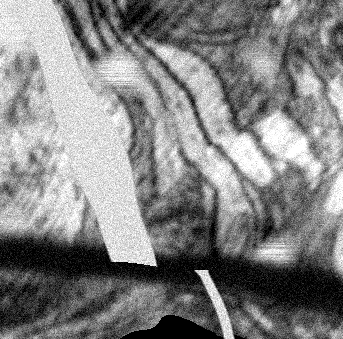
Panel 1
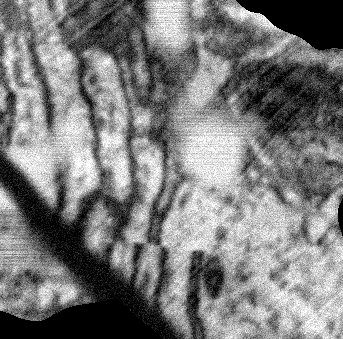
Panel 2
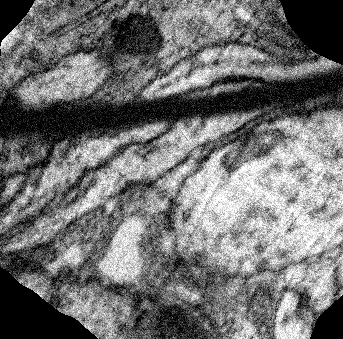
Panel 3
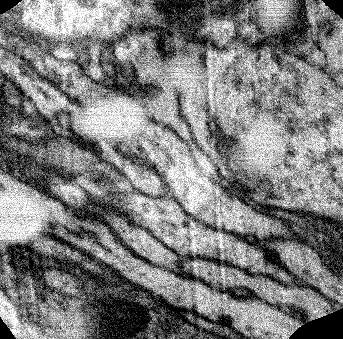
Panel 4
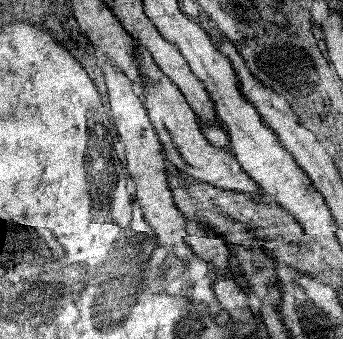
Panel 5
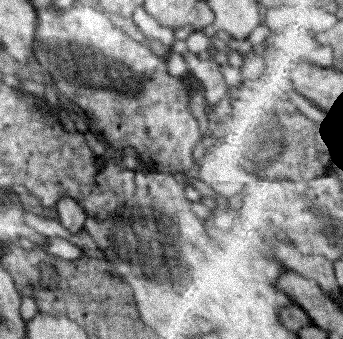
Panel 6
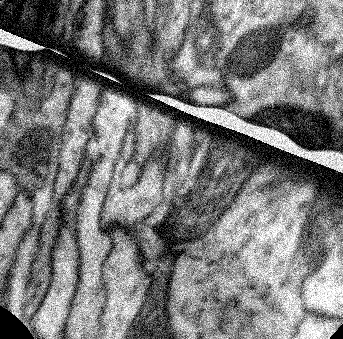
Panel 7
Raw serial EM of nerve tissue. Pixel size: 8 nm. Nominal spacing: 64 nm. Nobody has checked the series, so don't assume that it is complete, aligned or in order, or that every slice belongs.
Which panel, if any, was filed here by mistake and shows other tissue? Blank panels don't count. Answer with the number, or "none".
6

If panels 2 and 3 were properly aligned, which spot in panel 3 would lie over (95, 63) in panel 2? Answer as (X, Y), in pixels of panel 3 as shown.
(48, 172)

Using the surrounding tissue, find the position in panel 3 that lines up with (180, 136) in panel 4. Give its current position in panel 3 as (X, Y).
(167, 171)

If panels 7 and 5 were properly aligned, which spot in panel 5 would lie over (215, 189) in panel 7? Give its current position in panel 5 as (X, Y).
(108, 213)

